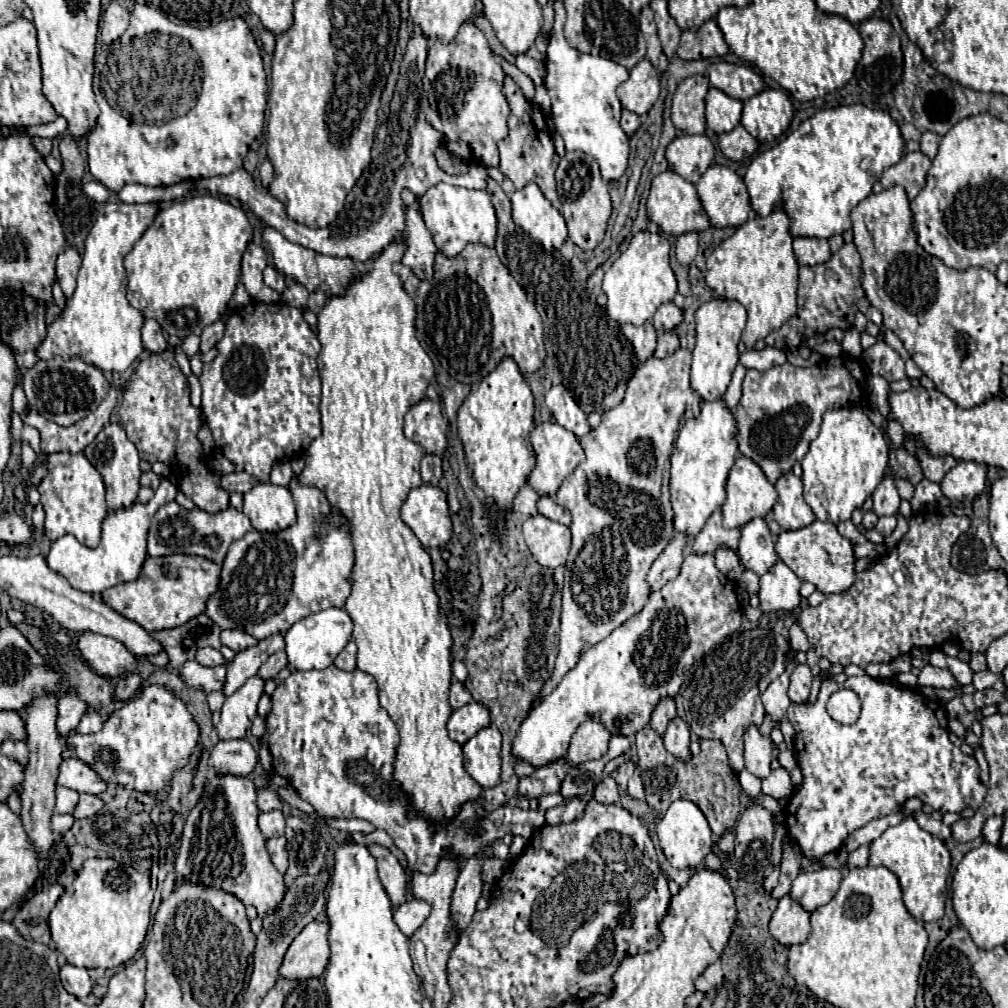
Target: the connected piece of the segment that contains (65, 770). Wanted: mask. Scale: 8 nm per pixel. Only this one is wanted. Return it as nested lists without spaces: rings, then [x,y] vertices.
[[[80,759],[62,761],[58,785],[74,789],[78,793],[92,793],[92,795],[100,795],[108,789],[108,783],[104,783],[96,775],[96,771],[92,771],[86,763],[80,763]]]

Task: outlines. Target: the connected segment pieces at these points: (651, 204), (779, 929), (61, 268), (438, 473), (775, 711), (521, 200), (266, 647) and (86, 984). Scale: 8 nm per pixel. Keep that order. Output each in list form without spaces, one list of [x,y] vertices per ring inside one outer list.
[[[670,169],[652,179],[652,187],[650,187],[650,193],[646,199],[646,211],[648,211],[648,219],[654,221],[666,235],[678,237],[682,233],[692,233],[692,231],[700,233],[700,231],[710,229],[710,221],[700,205],[694,185],[684,181],[678,173],[670,171]]]
[[[784,895],[770,919],[770,935],[784,947],[804,943],[810,935],[810,913]]]
[[[66,247],[56,259],[56,277],[58,277],[66,297],[70,297],[72,291],[76,289],[78,269],[80,269],[80,253],[78,253],[78,249]]]
[[[424,455],[422,459],[422,479],[428,485],[438,485],[442,477],[442,459],[438,455]]]
[[[792,653],[792,659],[788,661],[786,665],[786,671],[774,679],[768,689],[762,693],[762,703],[766,707],[766,715],[774,721],[774,727],[780,727],[784,715],[786,715],[786,709],[790,705],[790,699],[788,699],[788,679],[790,679],[790,673],[794,671],[794,653]]]
[[[534,183],[512,193],[512,217],[514,223],[546,251],[560,249],[568,239],[564,217]]]
[[[272,635],[264,641],[260,641],[258,645],[246,649],[246,651],[240,651],[236,655],[236,659],[232,663],[228,663],[228,679],[222,687],[222,693],[228,697],[232,695],[232,691],[238,691],[246,679],[254,677],[256,671],[260,669],[260,665],[276,651],[282,651],[284,649],[284,639],[282,635]]]
[[[66,963],[60,969],[60,979],[62,979],[62,985],[66,987],[66,991],[80,997],[80,999],[92,993],[94,985],[92,985],[92,981],[88,977],[88,971],[82,969],[82,967],[74,967],[74,965]]]

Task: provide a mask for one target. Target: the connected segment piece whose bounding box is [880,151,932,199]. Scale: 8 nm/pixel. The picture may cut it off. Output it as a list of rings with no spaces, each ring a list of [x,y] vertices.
[[[920,151],[906,153],[900,159],[900,163],[888,167],[882,173],[880,183],[884,189],[888,189],[890,185],[902,185],[906,189],[906,195],[910,199],[914,199],[926,183],[926,173],[928,173],[930,165],[932,165],[932,161],[924,153],[920,153]]]

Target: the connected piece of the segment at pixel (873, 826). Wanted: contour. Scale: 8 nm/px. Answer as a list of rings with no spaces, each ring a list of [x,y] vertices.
[[[900,811],[900,813],[888,815],[888,817],[880,817],[880,819],[870,821],[868,825],[864,825],[864,827],[856,829],[854,833],[850,833],[850,837],[848,837],[846,843],[844,843],[846,851],[854,851],[854,849],[858,849],[860,845],[870,845],[870,843],[872,843],[874,839],[878,839],[890,825],[896,825],[896,823],[900,823],[902,819],[904,819],[904,813]]]

